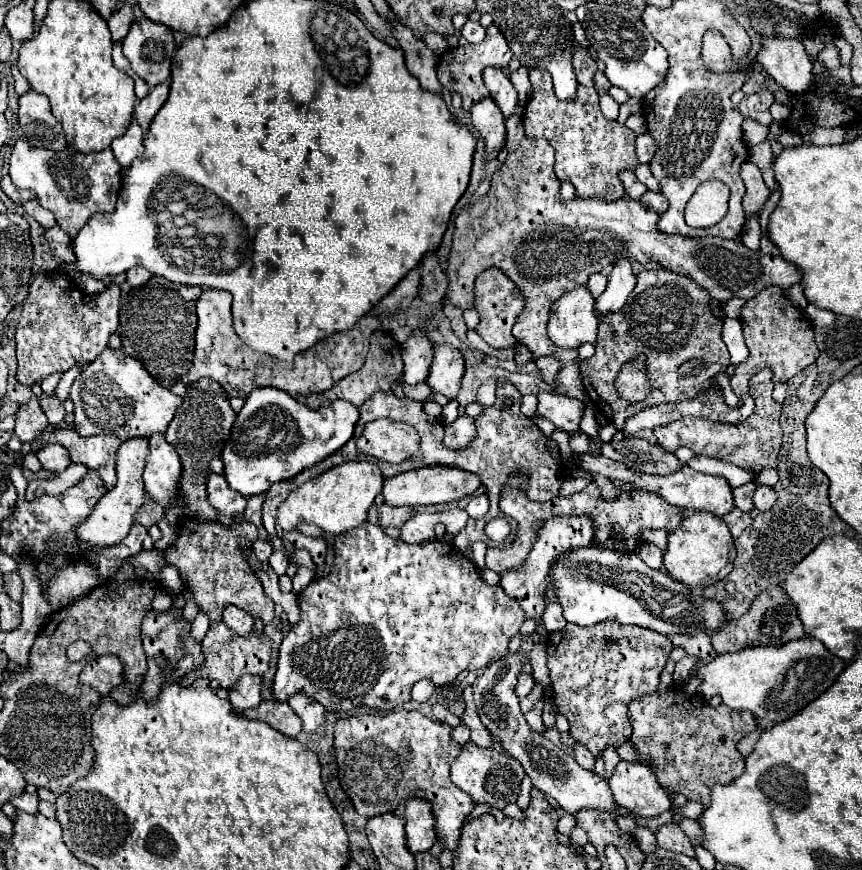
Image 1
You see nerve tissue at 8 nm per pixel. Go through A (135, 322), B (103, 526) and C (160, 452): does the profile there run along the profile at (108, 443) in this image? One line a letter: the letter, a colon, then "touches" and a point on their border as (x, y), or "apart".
A: apart
B: touches (115, 468)
C: apart

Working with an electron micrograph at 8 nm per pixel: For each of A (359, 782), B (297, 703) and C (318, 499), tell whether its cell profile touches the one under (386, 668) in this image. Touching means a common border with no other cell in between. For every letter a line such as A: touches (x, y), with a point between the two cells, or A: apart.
A: touches (389, 709)
B: touches (311, 698)
C: touches (351, 528)

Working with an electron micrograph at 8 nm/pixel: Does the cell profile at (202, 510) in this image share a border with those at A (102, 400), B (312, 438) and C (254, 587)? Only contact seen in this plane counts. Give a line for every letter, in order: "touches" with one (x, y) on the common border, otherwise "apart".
A: touches (173, 415)
B: touches (228, 436)
C: touches (199, 519)

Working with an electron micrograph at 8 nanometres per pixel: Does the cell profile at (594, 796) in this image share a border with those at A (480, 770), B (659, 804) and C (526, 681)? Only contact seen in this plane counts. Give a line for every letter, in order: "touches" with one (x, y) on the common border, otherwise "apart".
A: touches (517, 760)
B: touches (611, 792)
C: touches (515, 685)

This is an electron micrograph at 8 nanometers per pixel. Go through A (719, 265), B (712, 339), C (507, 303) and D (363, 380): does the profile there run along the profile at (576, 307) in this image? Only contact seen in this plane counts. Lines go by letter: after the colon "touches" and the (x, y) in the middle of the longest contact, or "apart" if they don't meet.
A: touches (548, 320)
B: touches (598, 330)
C: apart
D: apart

